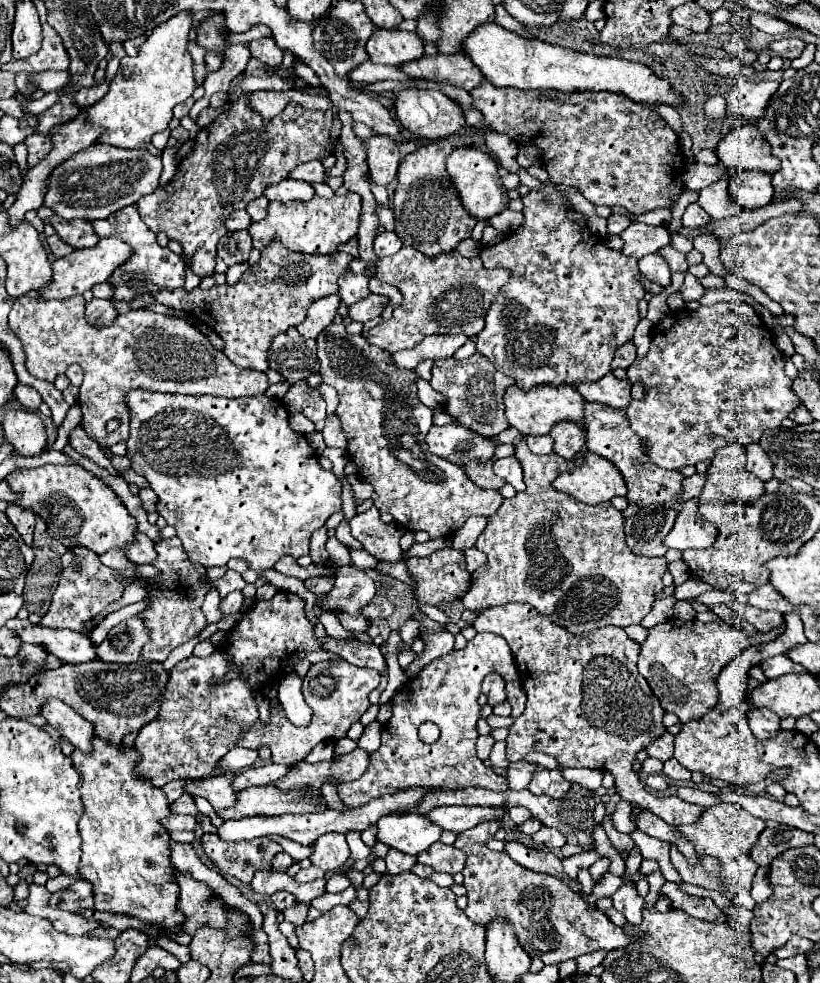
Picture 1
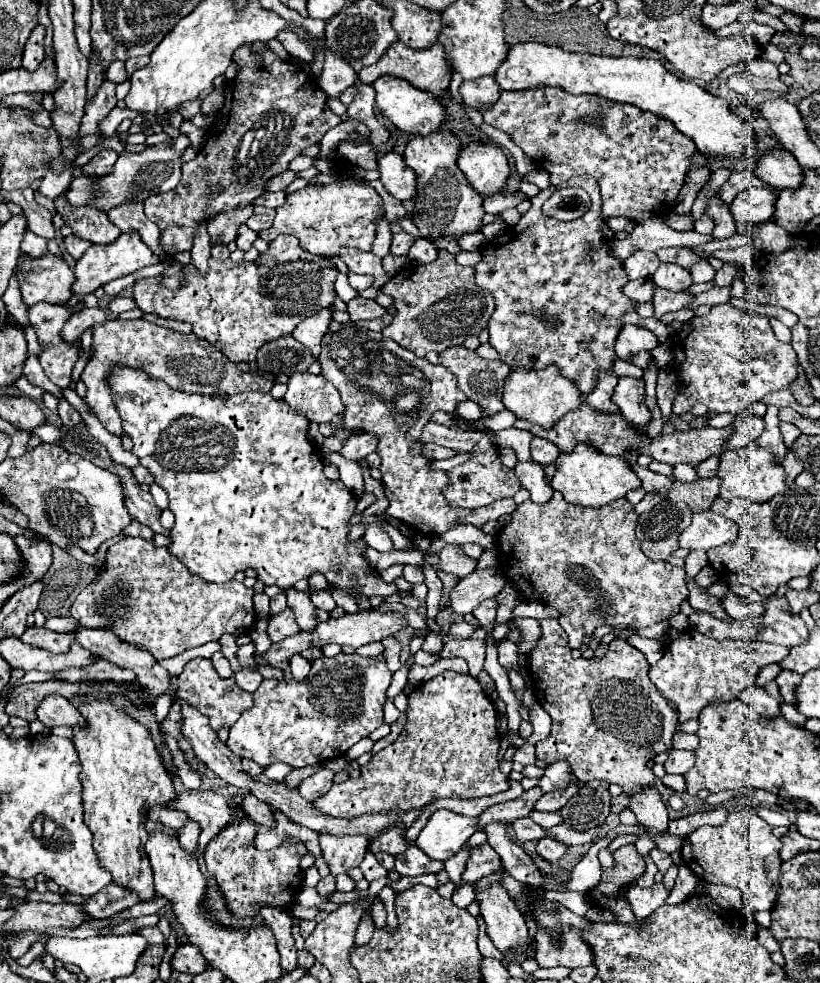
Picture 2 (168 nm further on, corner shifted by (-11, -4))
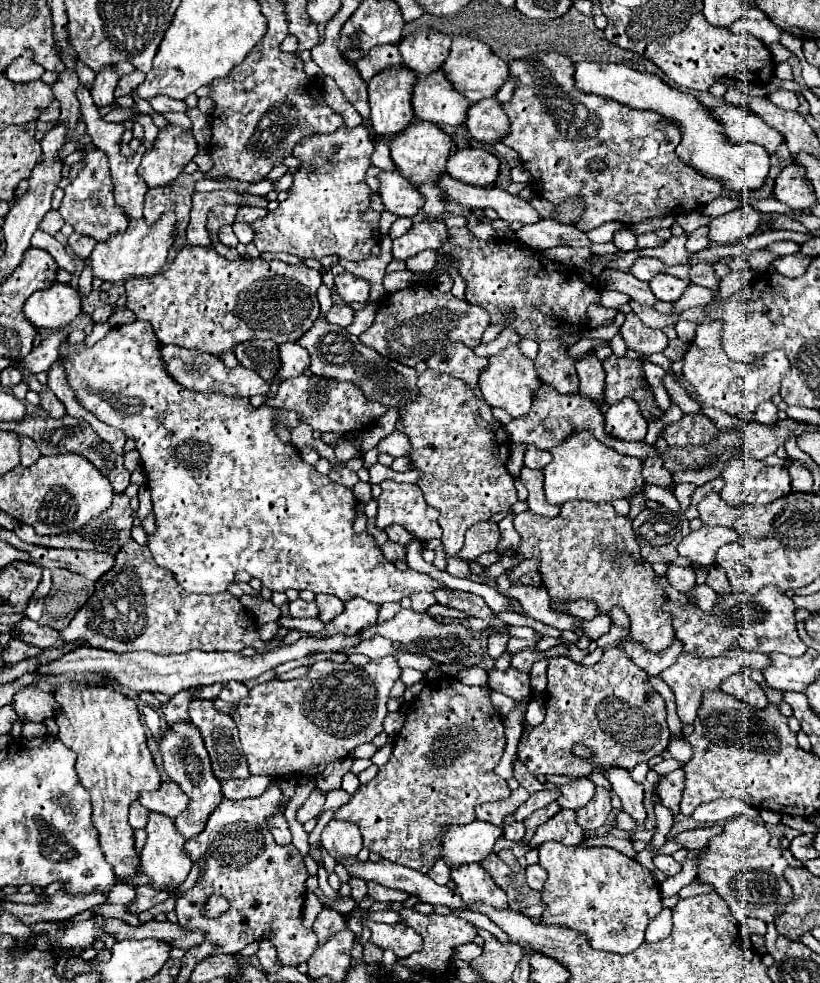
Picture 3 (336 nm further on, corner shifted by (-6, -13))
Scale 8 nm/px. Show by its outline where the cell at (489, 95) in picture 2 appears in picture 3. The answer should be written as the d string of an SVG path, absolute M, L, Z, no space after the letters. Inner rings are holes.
M495 98L473 104L467 112L467 124L471 136L483 144L501 142L509 134L509 118L503 106Z

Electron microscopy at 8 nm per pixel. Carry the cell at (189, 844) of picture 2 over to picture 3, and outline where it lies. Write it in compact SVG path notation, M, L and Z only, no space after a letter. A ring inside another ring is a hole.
M179 720L177 724L169 726L159 740L159 752L163 758L163 768L167 772L167 776L177 782L181 786L181 790L189 796L189 808L185 808L185 812L181 816L175 818L177 822L177 830L185 836L185 838L193 838L199 832L203 832L209 814L219 806L219 802L223 800L221 796L221 784L219 780L213 776L211 772L211 762L209 762L209 754L205 750L203 744L203 736L199 732L197 726L193 726L189 720Z

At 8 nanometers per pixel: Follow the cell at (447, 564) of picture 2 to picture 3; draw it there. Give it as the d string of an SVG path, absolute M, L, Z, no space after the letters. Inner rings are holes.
M425 370L417 378L417 398L411 400L401 408L399 420L403 424L403 434L411 440L409 460L411 468L423 472L423 478L419 478L415 484L421 488L425 502L439 510L439 524L443 528L443 546L447 552L447 572L457 578L469 576L469 562L459 560L455 554L463 546L463 536L467 528L473 524L491 518L497 512L509 510L517 502L517 490L513 484L513 478L509 476L505 462L509 458L509 438L505 434L505 428L493 418L491 406L483 400L473 396L473 390L463 380L457 380L453 376L445 376L443 372L429 372Z

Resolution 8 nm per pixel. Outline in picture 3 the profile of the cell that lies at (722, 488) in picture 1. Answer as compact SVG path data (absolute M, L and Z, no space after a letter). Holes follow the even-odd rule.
M731 458L727 468L723 470L721 478L725 480L725 488L721 490L721 498L729 504L743 504L743 506L765 506L773 500L787 496L791 492L791 476L783 466L767 466L755 458Z

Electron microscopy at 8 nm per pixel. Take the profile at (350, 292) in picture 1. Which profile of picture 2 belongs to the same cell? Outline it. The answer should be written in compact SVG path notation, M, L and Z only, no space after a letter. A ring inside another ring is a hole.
M350 273L350 275L348 275L348 281L350 281L350 287L352 287L354 291L364 291L364 289L372 287L374 277L372 277L372 275L358 275L358 273Z

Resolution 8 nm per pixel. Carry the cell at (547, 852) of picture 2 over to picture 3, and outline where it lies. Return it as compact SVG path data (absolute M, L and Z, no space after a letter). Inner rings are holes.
M535 864L535 866L527 866L527 884L531 890L543 890L543 884L545 884L545 870Z

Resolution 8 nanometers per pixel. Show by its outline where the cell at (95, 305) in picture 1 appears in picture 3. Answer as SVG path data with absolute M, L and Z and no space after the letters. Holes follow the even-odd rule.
M63 330L49 334L39 346L35 346L29 352L27 360L23 360L23 362L17 364L17 370L29 370L33 374L49 370L53 366L53 362L59 358L59 346L65 340L67 340L67 334Z

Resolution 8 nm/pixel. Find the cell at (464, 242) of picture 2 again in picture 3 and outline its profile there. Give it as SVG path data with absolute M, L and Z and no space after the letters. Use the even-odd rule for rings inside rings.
M425 250L406 260L406 268L410 271L425 272L432 270L437 263L437 252Z

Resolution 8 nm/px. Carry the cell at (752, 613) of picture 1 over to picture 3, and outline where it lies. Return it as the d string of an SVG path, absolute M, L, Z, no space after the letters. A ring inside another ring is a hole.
M697 584L697 586L693 586L693 592L691 592L689 600L697 602L697 606L703 612L711 612L713 606L715 606L715 602L717 602L717 594L707 584Z

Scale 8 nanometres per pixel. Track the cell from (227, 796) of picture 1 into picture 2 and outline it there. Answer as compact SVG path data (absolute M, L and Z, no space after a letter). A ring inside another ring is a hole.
M246 793L246 795L242 797L242 811L244 811L252 821L262 823L264 827L272 827L272 823L274 823L274 819L272 819L272 815L274 815L272 807L270 807L268 803L258 801L258 799L256 799L254 795L250 795L250 793Z

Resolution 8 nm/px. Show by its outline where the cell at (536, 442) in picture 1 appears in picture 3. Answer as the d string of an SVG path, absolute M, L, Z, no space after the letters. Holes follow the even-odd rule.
M529 446L527 452L525 452L525 462L523 462L523 464L525 464L527 468L543 470L545 464L549 464L549 460L551 460L551 452L539 450L539 448L535 448L535 446Z

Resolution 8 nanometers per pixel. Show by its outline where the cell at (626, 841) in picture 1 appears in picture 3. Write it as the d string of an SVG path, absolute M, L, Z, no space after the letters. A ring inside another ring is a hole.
M545 842L539 846L539 864L549 874L541 896L545 904L541 922L581 932L591 948L633 952L645 940L647 922L663 910L659 882L653 874L613 848L569 848Z

